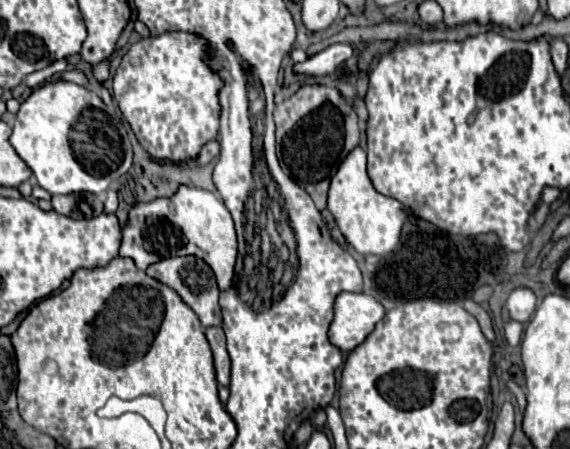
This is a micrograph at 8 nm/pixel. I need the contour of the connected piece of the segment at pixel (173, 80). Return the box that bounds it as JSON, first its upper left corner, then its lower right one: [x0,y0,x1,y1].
[113,32,223,162]

